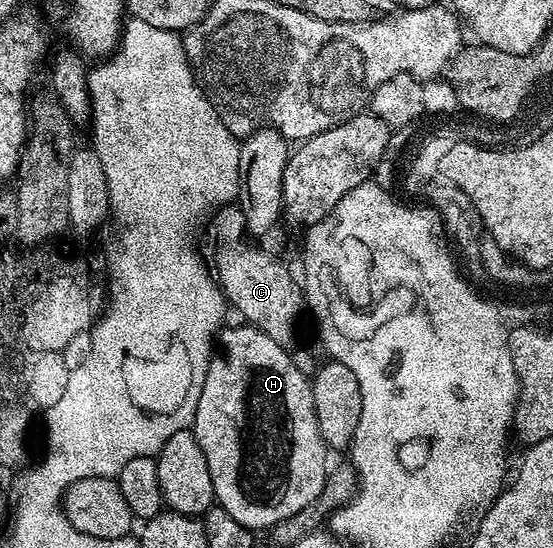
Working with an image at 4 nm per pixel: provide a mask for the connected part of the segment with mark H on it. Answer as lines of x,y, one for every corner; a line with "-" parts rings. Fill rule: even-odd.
225,327
219,333
219,344
208,363
202,398
198,398
198,410
190,431
196,436
198,446
202,446
202,454
206,454
210,482
214,482
215,503
237,522
242,522
242,526
259,530
272,528
298,515
323,494
330,449
318,430
311,379
294,366
289,349
278,346
278,342
262,330
243,327

